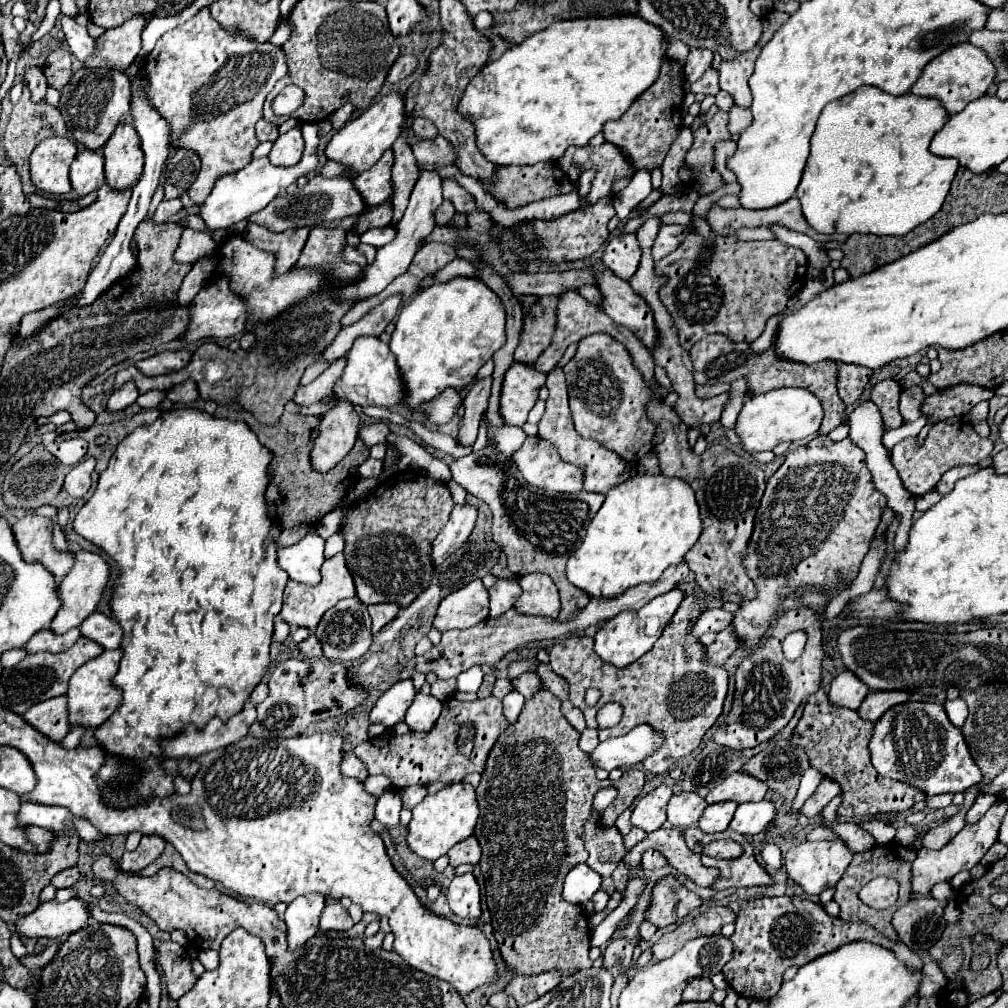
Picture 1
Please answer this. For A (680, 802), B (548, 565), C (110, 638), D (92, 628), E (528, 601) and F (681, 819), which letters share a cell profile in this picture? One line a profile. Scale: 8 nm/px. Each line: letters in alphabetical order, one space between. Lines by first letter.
A F
B
C D
E

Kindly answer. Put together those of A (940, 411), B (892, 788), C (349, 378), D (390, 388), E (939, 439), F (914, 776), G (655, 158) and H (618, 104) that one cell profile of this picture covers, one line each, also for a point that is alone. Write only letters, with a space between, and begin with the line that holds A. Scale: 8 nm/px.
A
B
C D
E
F
G
H

